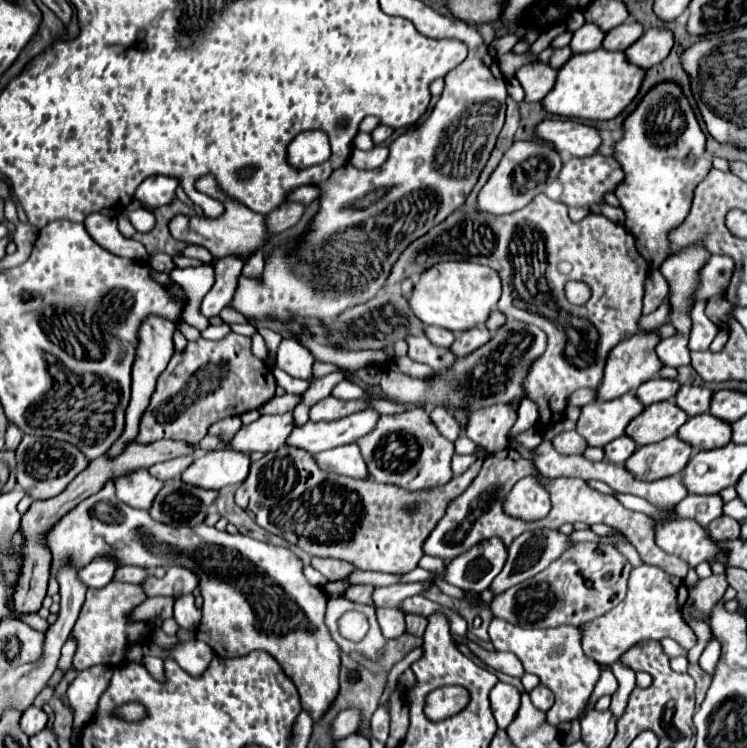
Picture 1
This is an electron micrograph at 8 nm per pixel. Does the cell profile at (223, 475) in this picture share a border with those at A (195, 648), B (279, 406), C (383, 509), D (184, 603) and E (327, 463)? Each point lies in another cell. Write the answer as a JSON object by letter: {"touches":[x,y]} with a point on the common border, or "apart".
{"A":"apart","B":"apart","C":{"touches":[246,475]},"D":"apart","E":"apart"}

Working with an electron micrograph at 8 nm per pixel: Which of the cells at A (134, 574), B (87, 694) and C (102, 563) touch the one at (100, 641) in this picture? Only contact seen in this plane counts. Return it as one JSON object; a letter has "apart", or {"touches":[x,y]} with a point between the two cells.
{"A":{"touches":[127,582]},"B":{"touches":[97,664]},"C":{"touches":[100,587]}}

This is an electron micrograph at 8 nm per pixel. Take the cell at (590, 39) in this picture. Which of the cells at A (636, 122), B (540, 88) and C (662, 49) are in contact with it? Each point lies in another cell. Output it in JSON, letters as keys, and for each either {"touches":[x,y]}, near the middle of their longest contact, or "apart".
{"A":"apart","B":"apart","C":"apart"}

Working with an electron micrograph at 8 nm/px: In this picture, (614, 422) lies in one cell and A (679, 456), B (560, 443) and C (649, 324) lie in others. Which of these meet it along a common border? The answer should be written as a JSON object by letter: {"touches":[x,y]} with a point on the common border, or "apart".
{"A":"apart","B":{"touches":[582,436]},"C":"apart"}

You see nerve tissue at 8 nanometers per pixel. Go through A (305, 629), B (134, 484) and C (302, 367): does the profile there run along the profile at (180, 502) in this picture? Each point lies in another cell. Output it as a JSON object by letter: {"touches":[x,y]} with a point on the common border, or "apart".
{"A":{"touches":[170,523]},"B":{"touches":[156,495]},"C":"apart"}

